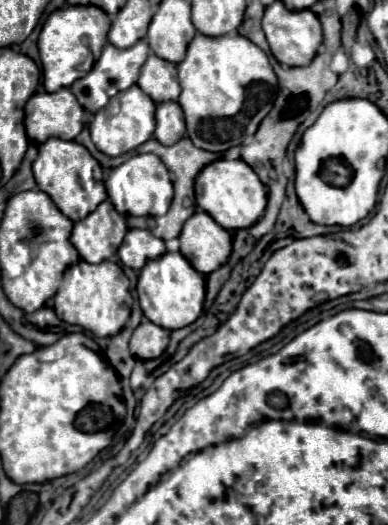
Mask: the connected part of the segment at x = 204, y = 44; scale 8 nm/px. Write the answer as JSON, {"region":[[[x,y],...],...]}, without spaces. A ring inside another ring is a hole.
{"region":[[[197,34],[189,48],[185,60],[177,66],[179,70],[179,84],[181,84],[181,96],[179,104],[185,112],[187,134],[193,138],[199,130],[199,124],[205,118],[229,118],[235,116],[245,108],[245,104],[251,100],[251,130],[257,130],[257,124],[269,114],[273,108],[275,96],[277,96],[277,76],[269,64],[269,58],[259,46],[255,46],[251,40],[235,34],[235,36],[221,36],[221,38],[209,38],[203,34]]]}

